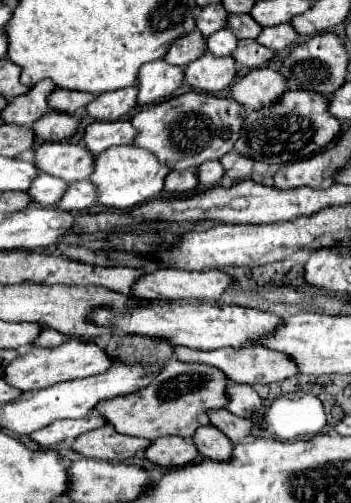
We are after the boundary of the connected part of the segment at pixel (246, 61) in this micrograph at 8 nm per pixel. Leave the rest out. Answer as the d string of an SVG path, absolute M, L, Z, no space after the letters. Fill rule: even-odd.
M240 40L236 50L230 56L242 68L256 68L256 66L262 66L264 62L268 62L274 56L274 52L260 46L256 40Z

